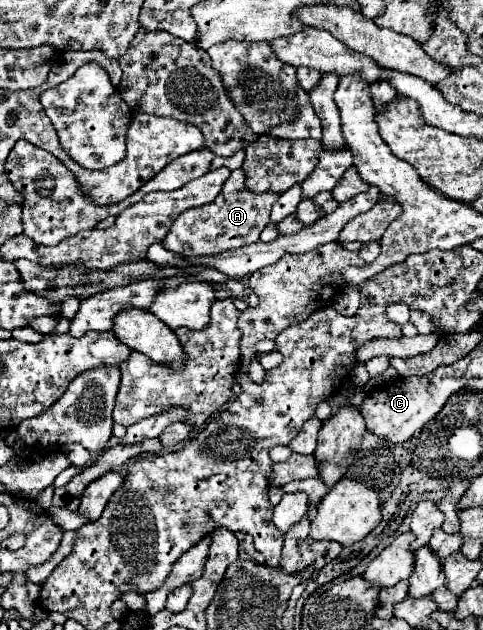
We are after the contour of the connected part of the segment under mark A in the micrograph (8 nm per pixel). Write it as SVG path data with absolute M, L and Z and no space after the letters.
M236 169L232 171L230 179L224 183L222 193L212 203L206 203L196 209L188 209L172 223L172 229L164 237L162 245L172 253L196 257L196 255L218 255L234 247L256 243L262 229L270 223L270 209L278 197L280 197L278 193L270 193L270 191L268 193L246 191L244 171Z

